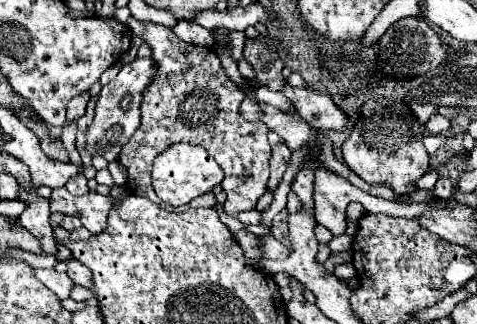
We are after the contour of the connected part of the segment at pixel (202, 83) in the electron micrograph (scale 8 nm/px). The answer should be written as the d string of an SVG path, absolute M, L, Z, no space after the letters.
M135 16L127 20L127 26L135 36L151 46L153 60L157 62L157 74L143 92L141 126L123 146L117 158L127 168L129 190L135 196L145 196L161 206L161 200L151 186L153 160L173 144L199 144L217 160L225 172L221 182L221 188L227 194L223 204L225 214L237 216L239 212L253 210L257 200L265 194L269 180L271 144L267 142L267 126L263 122L249 122L239 114L239 106L245 100L245 94L225 74L219 58L211 48L187 44L179 40L171 28L143 22Z

